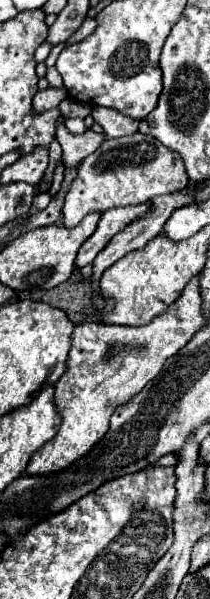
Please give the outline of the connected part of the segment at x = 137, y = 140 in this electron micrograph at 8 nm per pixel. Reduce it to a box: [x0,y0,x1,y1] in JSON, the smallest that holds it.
[64,134,188,228]

